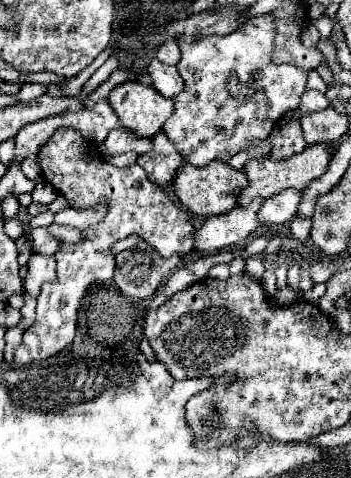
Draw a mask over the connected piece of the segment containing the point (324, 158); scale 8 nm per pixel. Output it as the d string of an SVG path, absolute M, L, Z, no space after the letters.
M316 143L316 145L308 145L302 153L296 153L292 157L286 157L286 159L278 159L274 161L272 157L260 157L260 159L250 159L244 167L244 173L248 175L248 181L250 185L244 189L244 193L240 193L240 201L238 205L244 207L244 205L250 205L250 201L254 197L270 197L272 193L280 193L284 189L304 189L312 179L318 179L322 173L328 171L328 165L330 165L330 159L332 159L332 149L324 143Z

